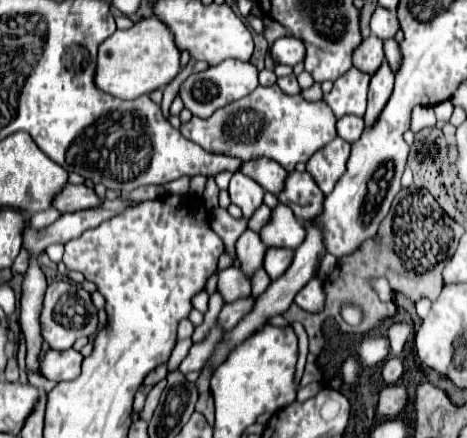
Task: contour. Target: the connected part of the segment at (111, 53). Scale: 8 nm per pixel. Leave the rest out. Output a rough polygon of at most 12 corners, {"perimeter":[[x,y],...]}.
{"perimeter":[[143,18],[109,36],[95,86],[133,100],[169,84],[179,50]]}

